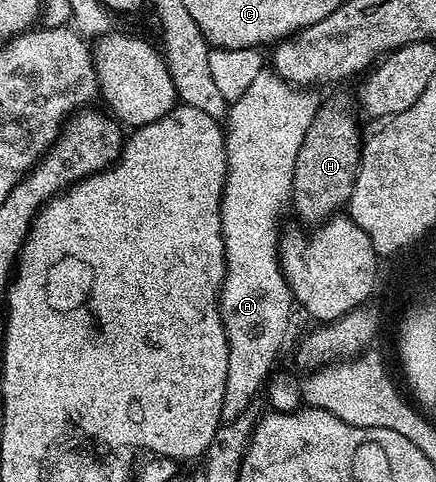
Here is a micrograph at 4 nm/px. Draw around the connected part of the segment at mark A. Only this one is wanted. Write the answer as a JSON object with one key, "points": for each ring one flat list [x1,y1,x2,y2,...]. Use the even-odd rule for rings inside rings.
{"points":[[263,68,244,94,232,102,224,119,226,183,222,189,220,220,226,249,226,275,222,281,222,292,218,296,218,310,222,313,224,332,228,336,228,384,224,384,223,422,236,420,244,408,255,405,254,397,257,394,259,396,275,369,274,361,290,330,292,295,290,285,282,275,282,262,278,258,278,217,291,201,296,156,300,152,300,144,304,144,304,132,308,132,320,105,319,99,314,99,310,94,313,93,309,89,299,88]]}

